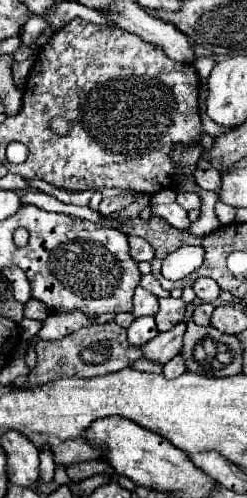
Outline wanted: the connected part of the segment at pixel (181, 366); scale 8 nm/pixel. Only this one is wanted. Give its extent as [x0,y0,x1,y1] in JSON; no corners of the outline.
[162,355,188,379]

